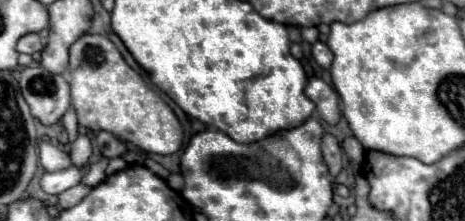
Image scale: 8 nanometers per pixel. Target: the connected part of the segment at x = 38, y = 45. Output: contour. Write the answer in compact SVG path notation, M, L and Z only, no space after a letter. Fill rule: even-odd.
M25 34L19 42L17 42L17 50L25 52L25 54L33 54L33 52L41 52L43 50L43 40L39 34Z

